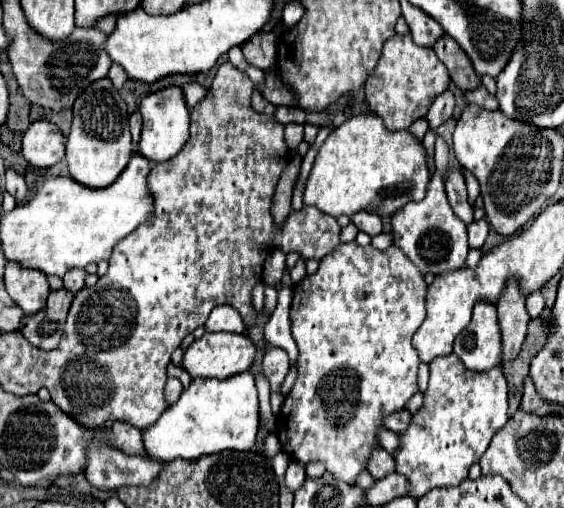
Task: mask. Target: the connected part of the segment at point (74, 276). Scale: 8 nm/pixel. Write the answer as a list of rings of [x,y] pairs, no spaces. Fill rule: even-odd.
[[[71,269],[71,271],[67,271],[67,275],[63,277],[65,289],[69,289],[73,293],[81,291],[83,289],[83,283],[85,283],[85,277],[87,277],[87,273],[83,269]]]

